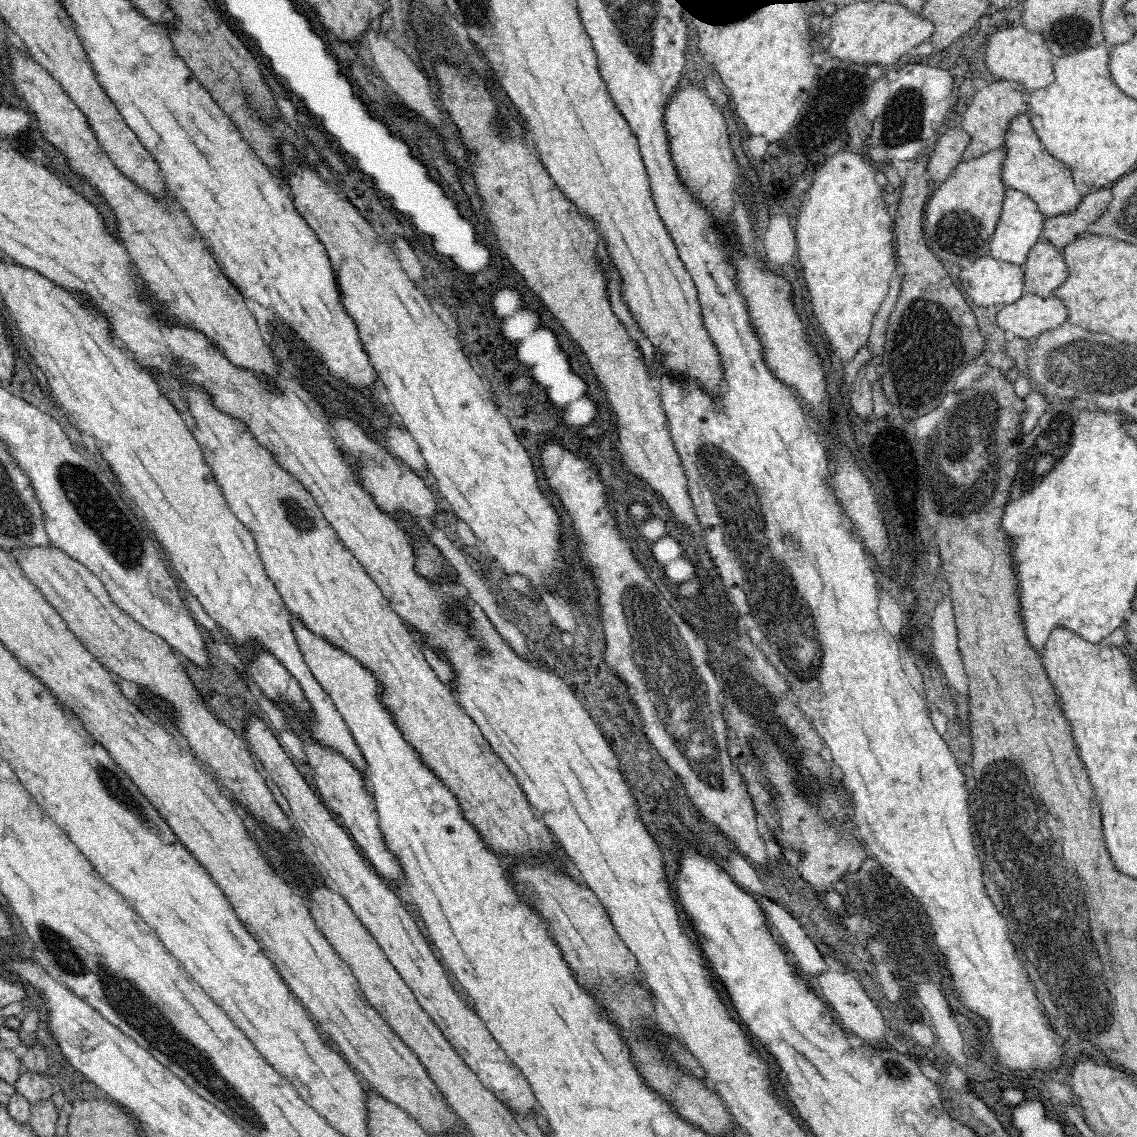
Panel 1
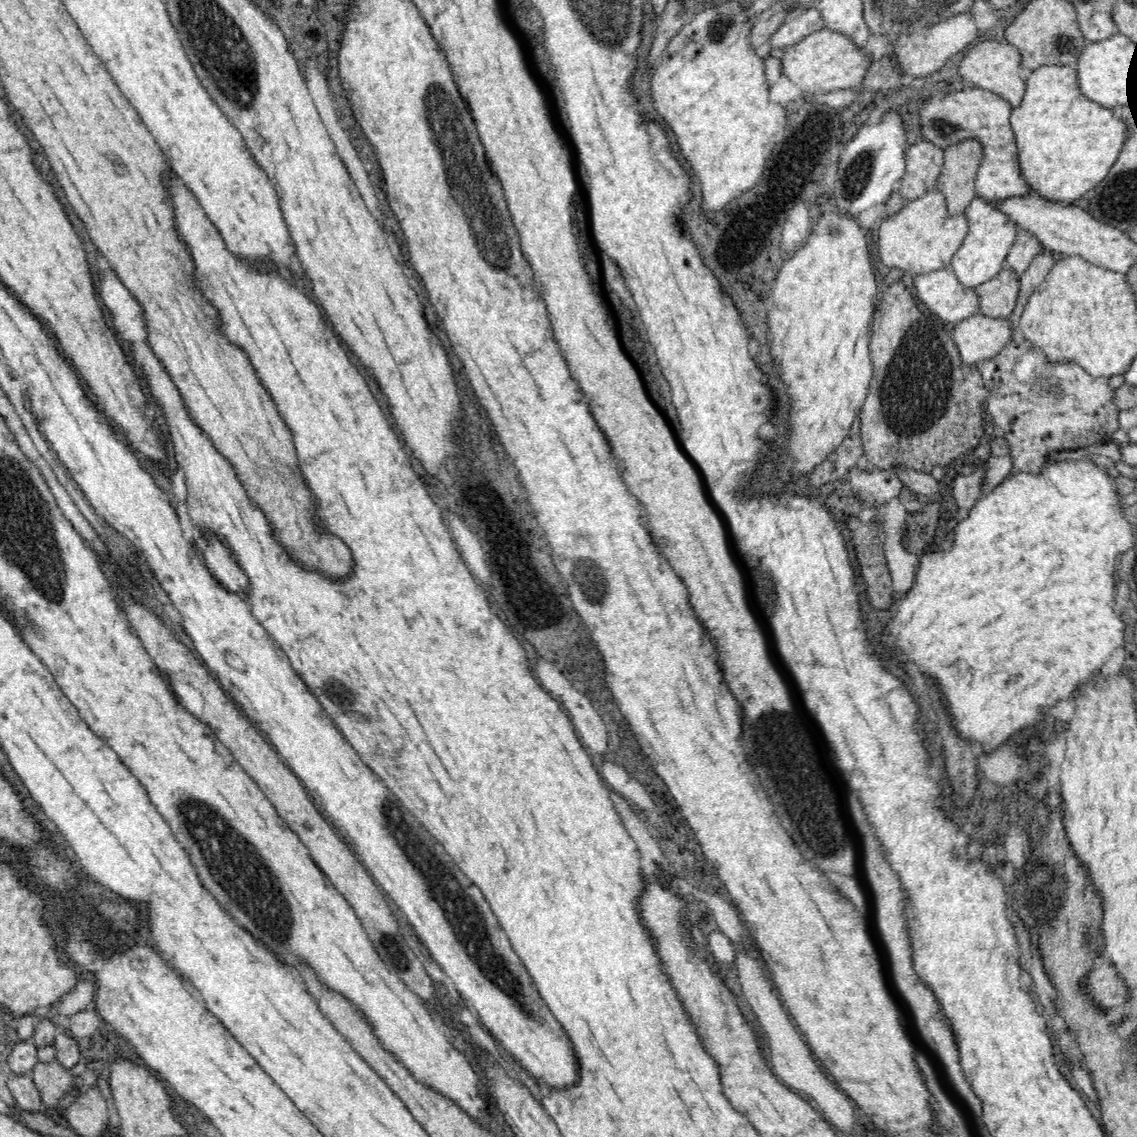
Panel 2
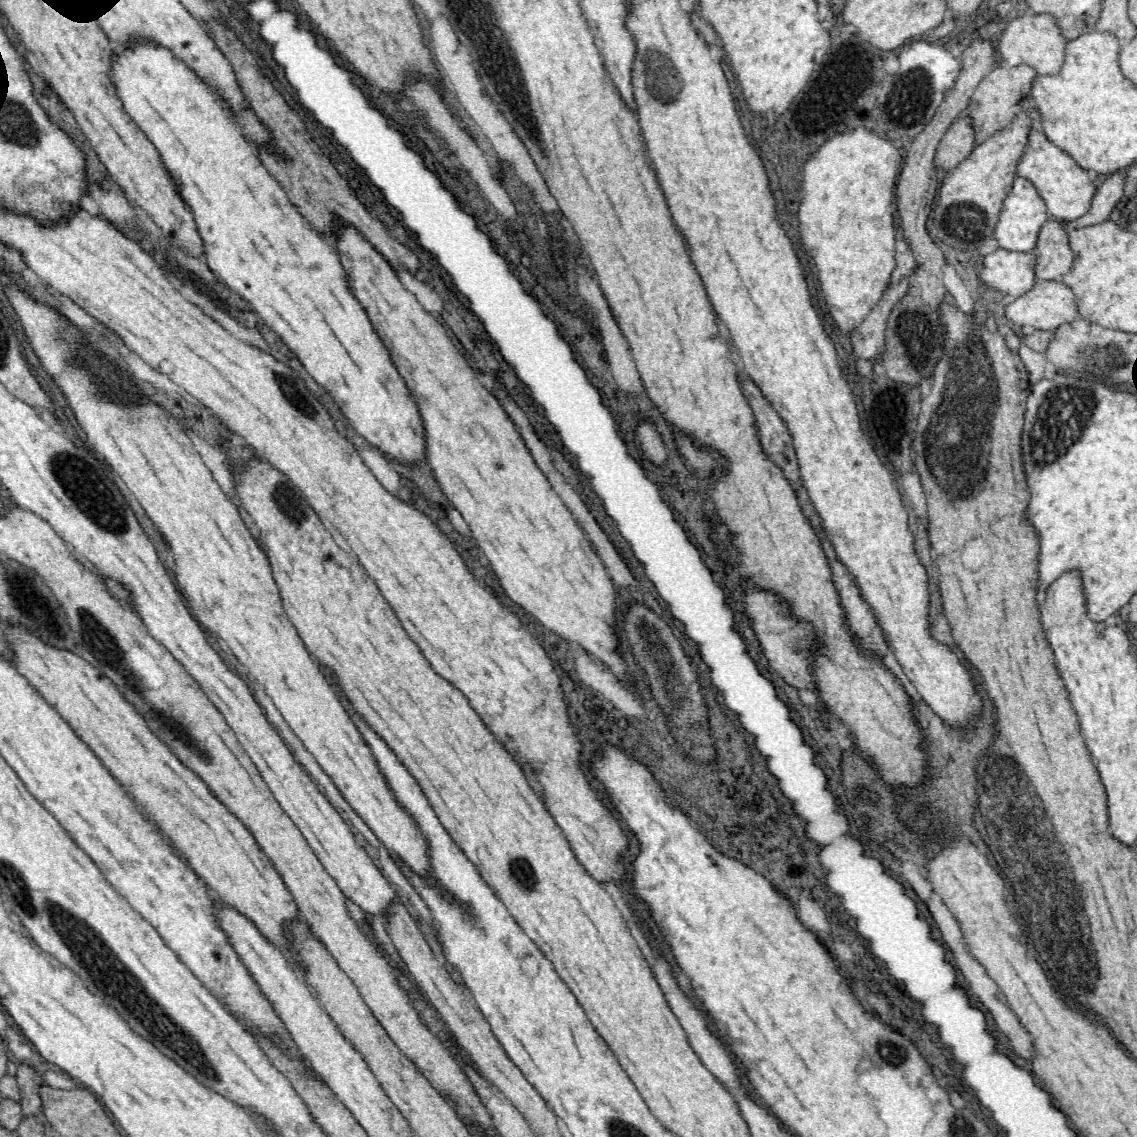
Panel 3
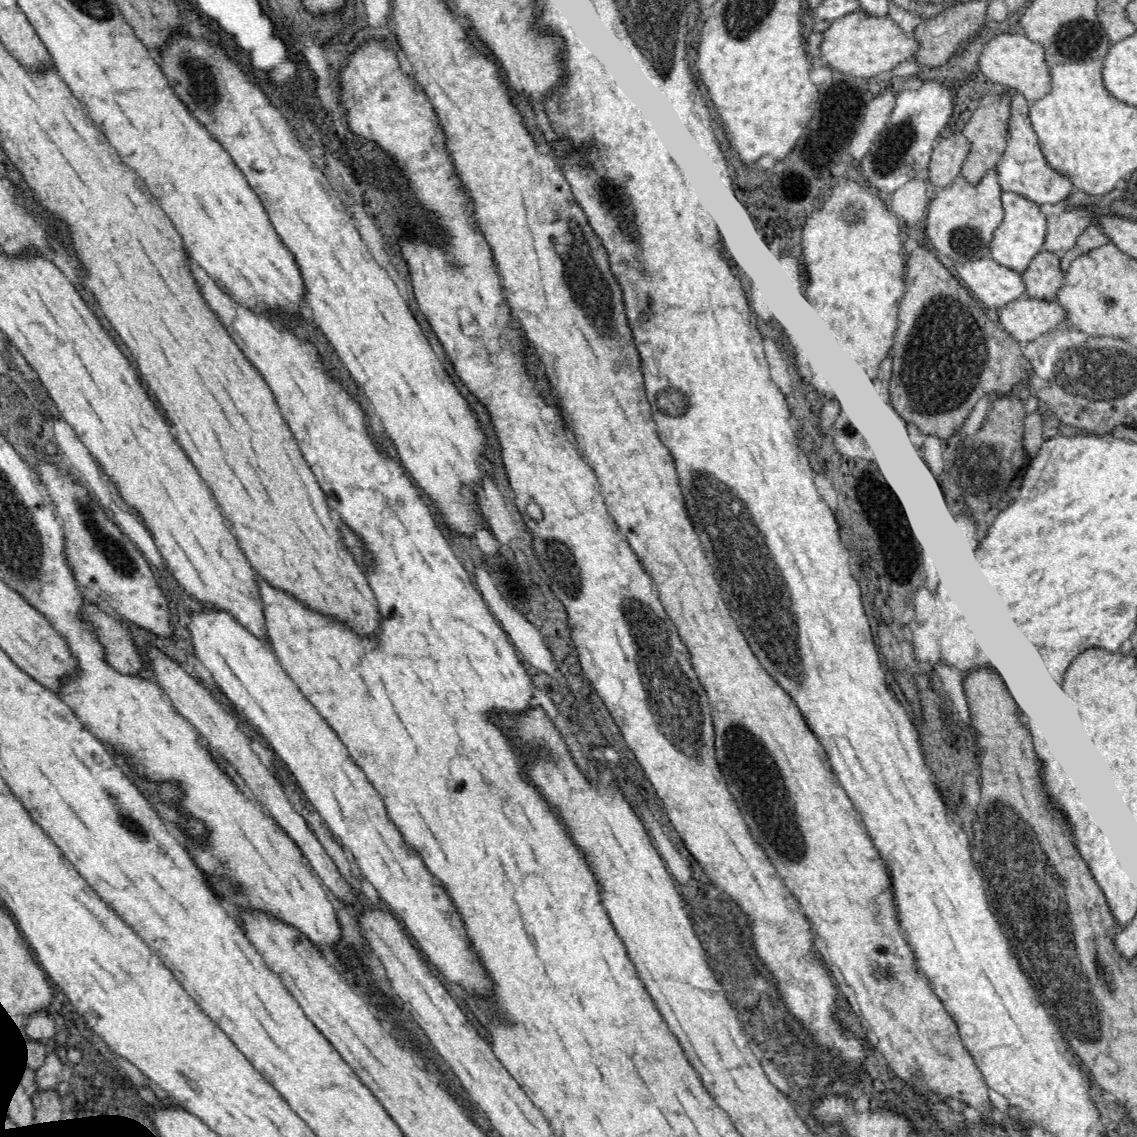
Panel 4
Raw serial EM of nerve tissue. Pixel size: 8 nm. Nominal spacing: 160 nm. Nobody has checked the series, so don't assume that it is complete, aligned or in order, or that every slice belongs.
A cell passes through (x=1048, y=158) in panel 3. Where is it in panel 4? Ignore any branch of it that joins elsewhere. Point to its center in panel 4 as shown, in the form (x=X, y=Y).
(x=1023, y=170)

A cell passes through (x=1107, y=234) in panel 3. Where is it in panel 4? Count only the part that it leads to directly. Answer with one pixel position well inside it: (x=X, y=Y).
(x=1110, y=294)

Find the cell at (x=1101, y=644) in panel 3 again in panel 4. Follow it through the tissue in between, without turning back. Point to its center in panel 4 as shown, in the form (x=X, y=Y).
(x=1121, y=748)

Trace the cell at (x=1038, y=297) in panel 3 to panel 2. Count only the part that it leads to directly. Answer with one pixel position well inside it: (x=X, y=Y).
(x=979, y=338)

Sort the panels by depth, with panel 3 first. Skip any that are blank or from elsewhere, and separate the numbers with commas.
3, 1, 4, 2

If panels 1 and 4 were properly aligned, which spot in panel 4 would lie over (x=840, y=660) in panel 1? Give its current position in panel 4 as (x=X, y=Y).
(x=827, y=669)

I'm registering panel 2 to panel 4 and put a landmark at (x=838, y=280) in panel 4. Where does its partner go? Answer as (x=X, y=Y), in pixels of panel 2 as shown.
(x=815, y=297)

